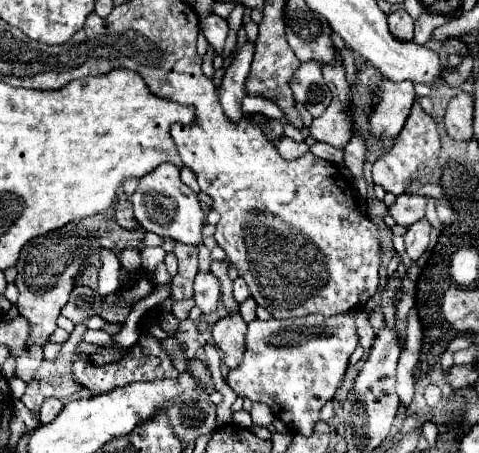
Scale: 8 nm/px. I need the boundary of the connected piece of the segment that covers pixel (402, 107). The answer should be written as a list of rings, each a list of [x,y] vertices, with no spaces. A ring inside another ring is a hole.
[[[386,81],[376,111],[372,111],[370,127],[376,137],[396,137],[414,103],[414,85],[410,81]]]

